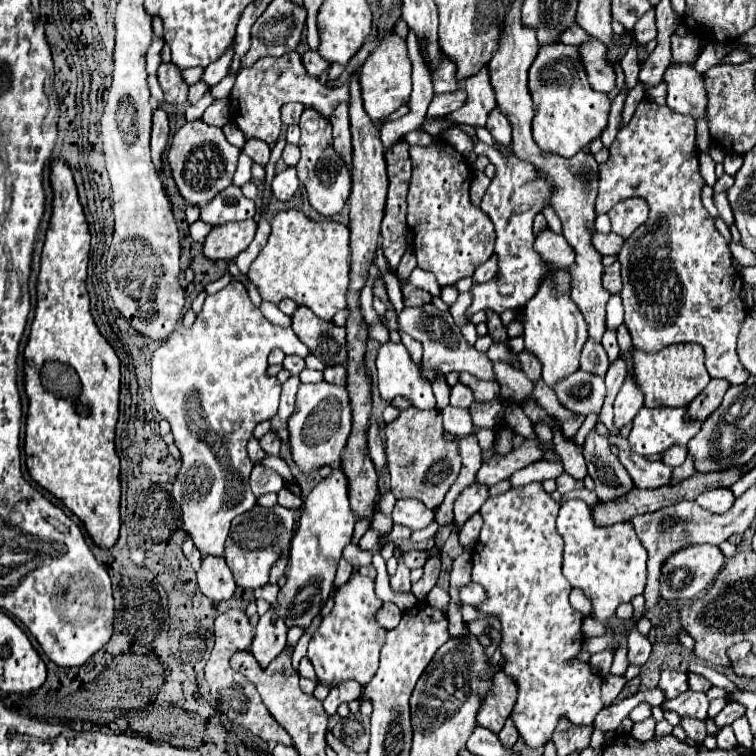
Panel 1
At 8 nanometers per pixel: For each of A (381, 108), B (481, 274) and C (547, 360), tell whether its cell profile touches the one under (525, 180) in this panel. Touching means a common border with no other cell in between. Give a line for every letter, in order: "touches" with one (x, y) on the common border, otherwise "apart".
A: apart
B: touches (492, 277)
C: touches (536, 293)

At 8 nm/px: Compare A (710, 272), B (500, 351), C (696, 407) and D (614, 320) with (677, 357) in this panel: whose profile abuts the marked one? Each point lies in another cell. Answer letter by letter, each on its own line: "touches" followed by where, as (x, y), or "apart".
A: touches (681, 342)
B: apart
C: touches (698, 393)
D: apart

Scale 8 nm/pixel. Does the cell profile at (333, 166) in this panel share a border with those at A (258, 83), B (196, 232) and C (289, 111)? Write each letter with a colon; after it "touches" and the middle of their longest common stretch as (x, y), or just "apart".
A: touches (317, 111)
B: apart
C: touches (300, 115)

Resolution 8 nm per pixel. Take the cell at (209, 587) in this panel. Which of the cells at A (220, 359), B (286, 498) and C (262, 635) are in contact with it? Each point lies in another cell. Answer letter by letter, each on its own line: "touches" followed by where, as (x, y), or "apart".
A: touches (212, 555)
B: apart
C: apart

